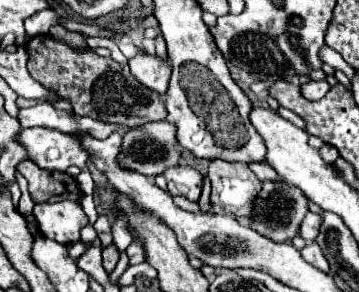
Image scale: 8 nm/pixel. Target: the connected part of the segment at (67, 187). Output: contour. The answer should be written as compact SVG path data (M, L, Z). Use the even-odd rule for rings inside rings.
M22 161L16 167L30 185L30 195L34 203L56 203L62 199L80 201L80 189L72 175L58 173L58 171L46 171L32 161Z

